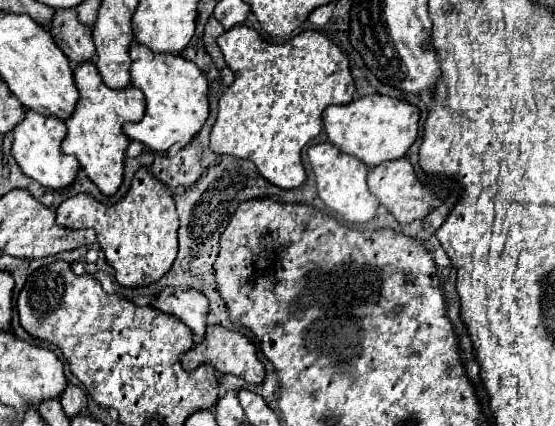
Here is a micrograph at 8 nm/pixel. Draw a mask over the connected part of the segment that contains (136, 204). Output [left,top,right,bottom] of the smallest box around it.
[57,167,179,287]

